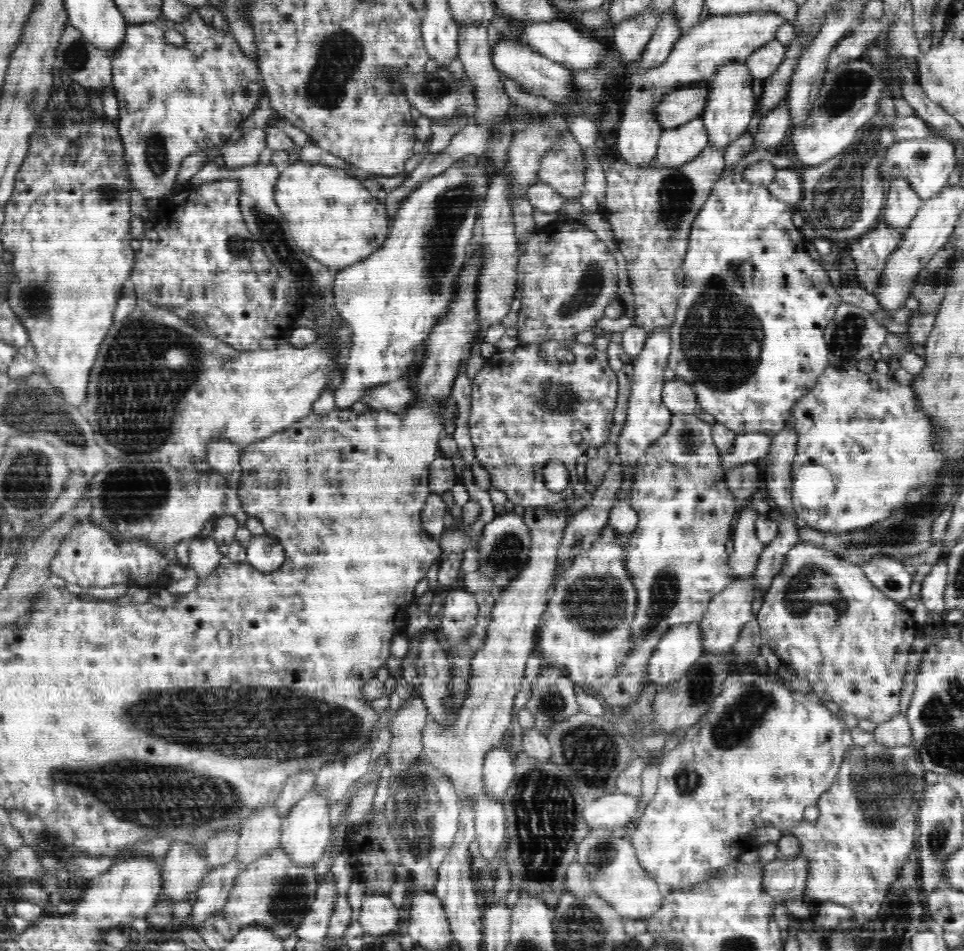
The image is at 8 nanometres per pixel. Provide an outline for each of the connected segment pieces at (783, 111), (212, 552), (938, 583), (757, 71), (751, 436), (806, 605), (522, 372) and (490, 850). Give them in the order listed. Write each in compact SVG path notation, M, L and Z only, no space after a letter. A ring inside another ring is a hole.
M779 104L759 122L755 138L753 138L752 152L758 150L772 150L777 148L785 139L790 128L790 109L788 104Z
M212 536L193 538L189 544L188 567L194 568L199 578L209 577L214 572L214 568L218 568L220 560L224 560L218 551L218 546L218 541Z
M941 557L935 564L932 564L930 573L916 587L915 598L920 598L924 608L928 613L942 614L943 593L946 592L948 566L947 562Z
M776 40L767 41L748 56L745 60L746 68L754 78L761 81L770 78L784 58L784 45Z
M759 432L737 435L732 448L720 454L719 464L723 470L729 470L744 463L754 463L764 459L772 447L772 435L759 434Z
M798 541L787 553L782 561L781 569L772 580L769 589L763 596L763 603L754 616L758 621L761 642L769 646L773 653L778 656L780 662L788 669L794 672L798 678L806 679L811 686L812 694L815 698L821 698L822 702L835 708L841 715L852 714L860 719L868 719L876 725L889 723L894 716L900 714L900 695L904 686L904 678L906 676L906 668L912 643L916 640L919 626L912 617L912 612L906 609L901 603L884 596L869 580L861 569L860 564L846 562L838 556L834 556L832 552L818 548L812 543L803 543Z
M573 339L567 342L546 340L519 344L511 351L498 351L486 359L471 387L472 412L468 418L468 426L472 434L475 458L489 473L491 484L506 493L508 505L523 507L551 507L570 495L579 482L576 458L586 455L588 448L596 449L605 443L611 431L619 393L617 376L613 368L610 368L606 351L594 348L593 343L580 344ZM567 347L574 354L574 360L570 363L561 362L556 357L556 350ZM572 432L582 435L578 444L572 441ZM549 460L562 462L568 469L569 485L560 492L552 492L544 484L543 468Z
M484 795L476 800L475 807L476 842L480 844L480 854L490 860L496 856L498 848L507 840L507 826L504 805L501 800Z

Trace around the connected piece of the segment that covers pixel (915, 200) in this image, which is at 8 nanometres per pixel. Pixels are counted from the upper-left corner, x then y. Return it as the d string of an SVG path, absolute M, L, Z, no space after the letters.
M894 179L886 187L886 205L881 220L890 231L902 235L921 210L923 203L904 179Z

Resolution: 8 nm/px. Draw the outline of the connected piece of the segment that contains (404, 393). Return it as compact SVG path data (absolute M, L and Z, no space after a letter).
M402 376L398 380L372 388L368 392L368 396L364 396L361 401L374 411L390 411L394 414L402 414L416 402L416 396L418 396L418 392L414 388L414 382L410 388L408 380Z

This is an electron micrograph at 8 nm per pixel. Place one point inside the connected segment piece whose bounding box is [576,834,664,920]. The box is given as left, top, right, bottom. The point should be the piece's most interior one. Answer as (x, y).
(621, 881)

